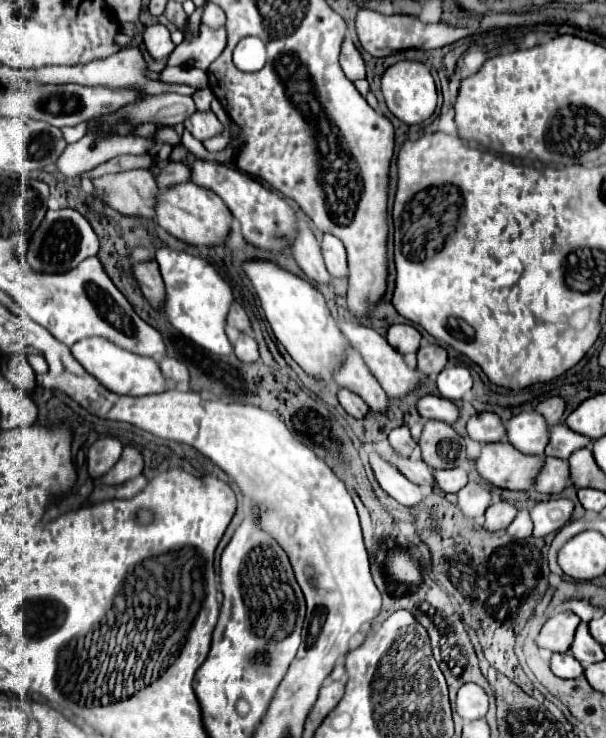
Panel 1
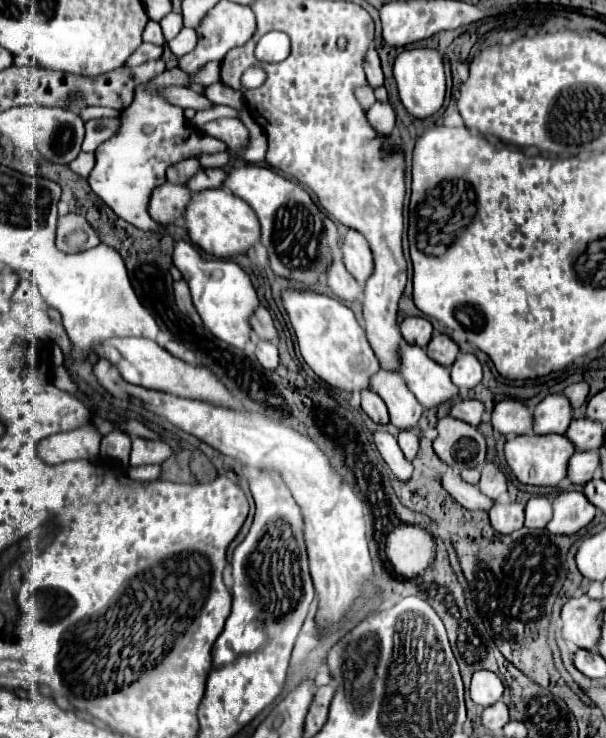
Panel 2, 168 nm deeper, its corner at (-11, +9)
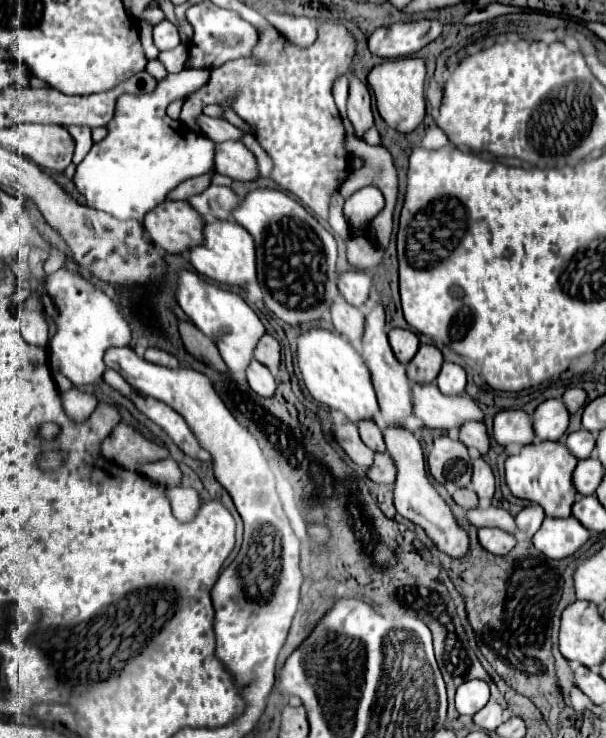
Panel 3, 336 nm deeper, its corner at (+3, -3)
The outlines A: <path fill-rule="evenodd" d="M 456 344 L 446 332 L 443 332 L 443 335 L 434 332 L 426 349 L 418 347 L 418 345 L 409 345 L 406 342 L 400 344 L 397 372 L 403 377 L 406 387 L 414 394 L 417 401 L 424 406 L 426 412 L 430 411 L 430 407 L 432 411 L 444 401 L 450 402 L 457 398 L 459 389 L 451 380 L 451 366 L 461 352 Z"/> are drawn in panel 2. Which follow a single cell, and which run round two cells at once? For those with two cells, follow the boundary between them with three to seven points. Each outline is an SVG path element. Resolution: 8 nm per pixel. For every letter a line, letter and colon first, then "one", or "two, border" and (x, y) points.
A: two, border (426, 349), (426, 353), (431, 358), (450, 368)

